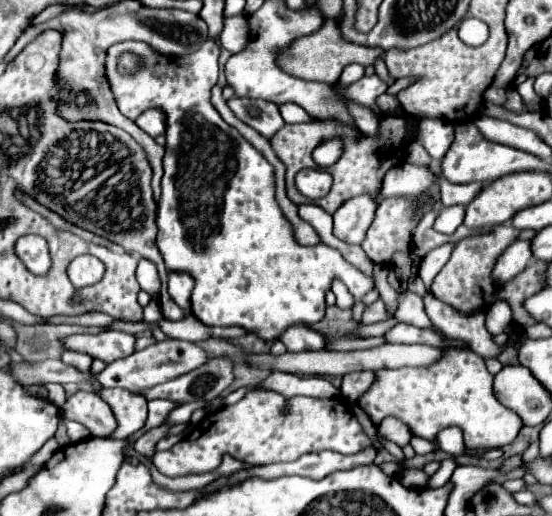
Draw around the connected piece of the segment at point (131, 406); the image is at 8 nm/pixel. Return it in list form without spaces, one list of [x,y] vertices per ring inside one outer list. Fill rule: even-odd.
[[[101,389],[99,397],[109,403],[115,419],[117,431],[109,435],[111,439],[125,439],[131,433],[145,427],[147,421],[147,401],[141,395],[133,395],[125,389]]]

